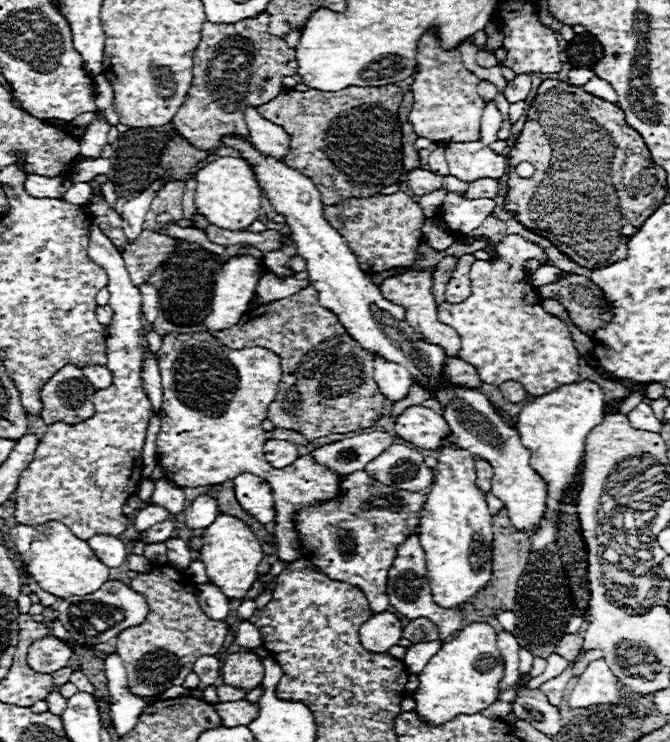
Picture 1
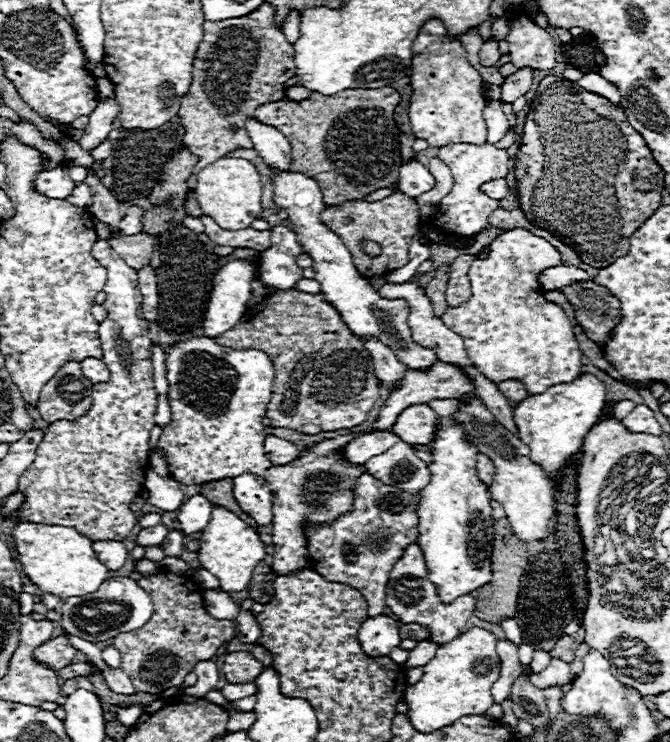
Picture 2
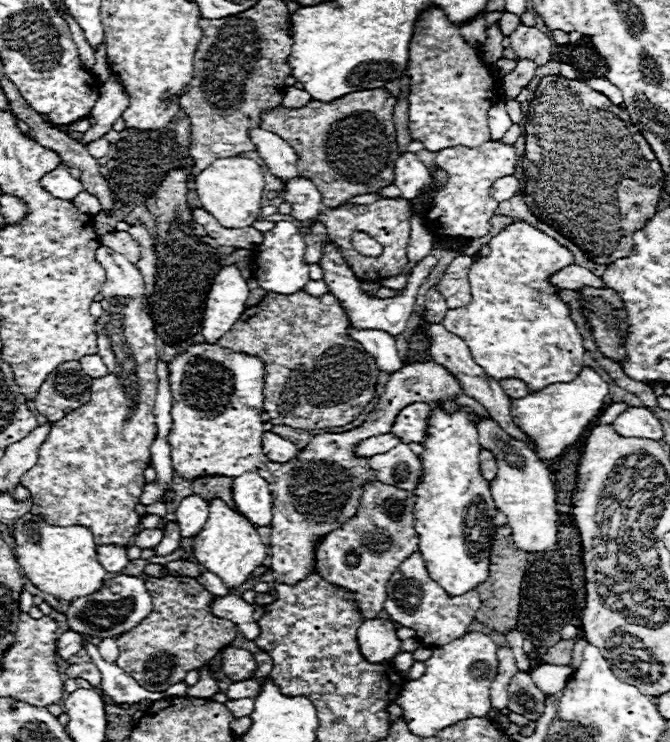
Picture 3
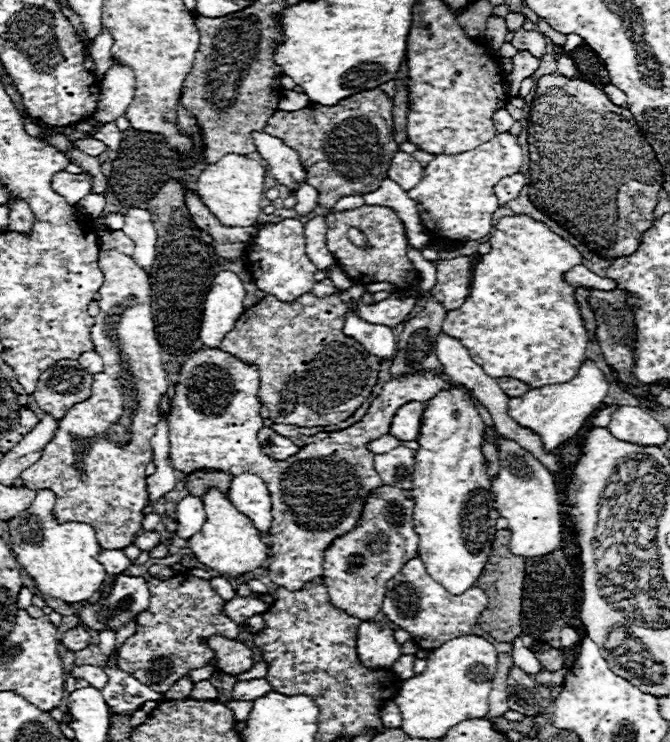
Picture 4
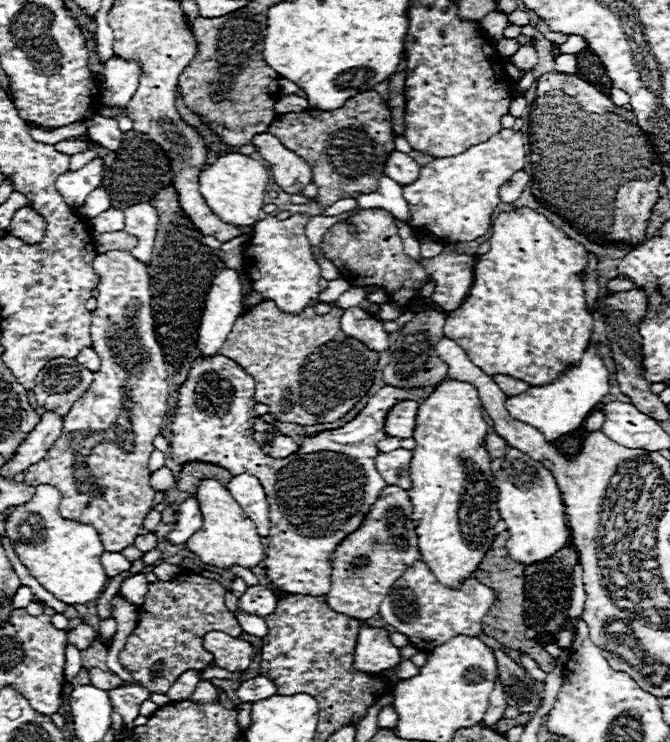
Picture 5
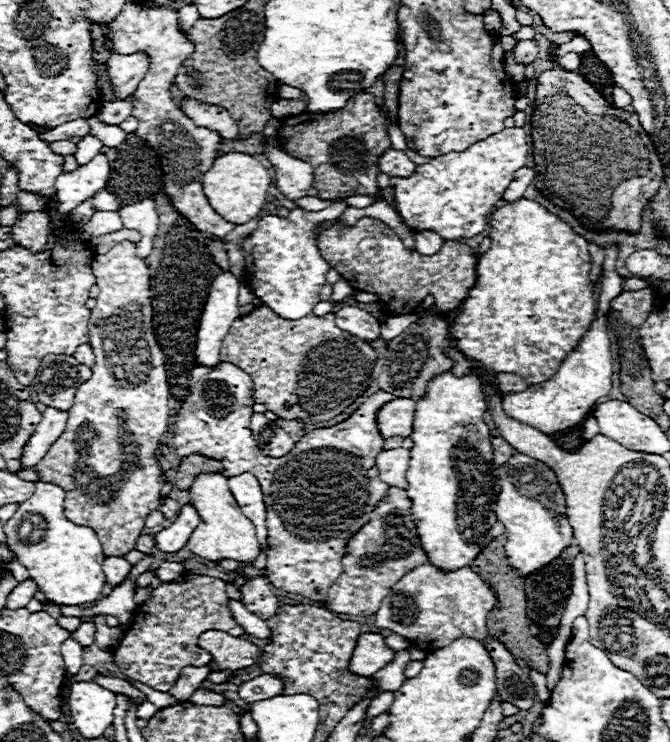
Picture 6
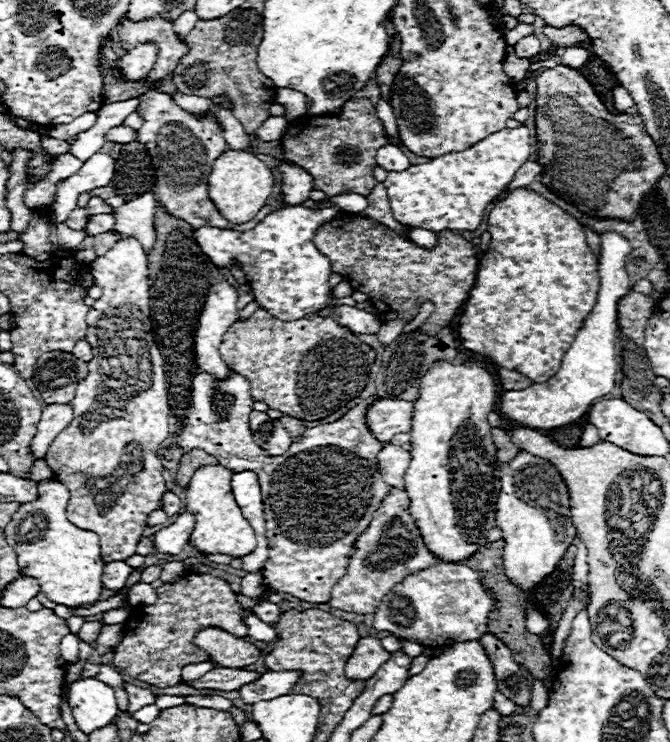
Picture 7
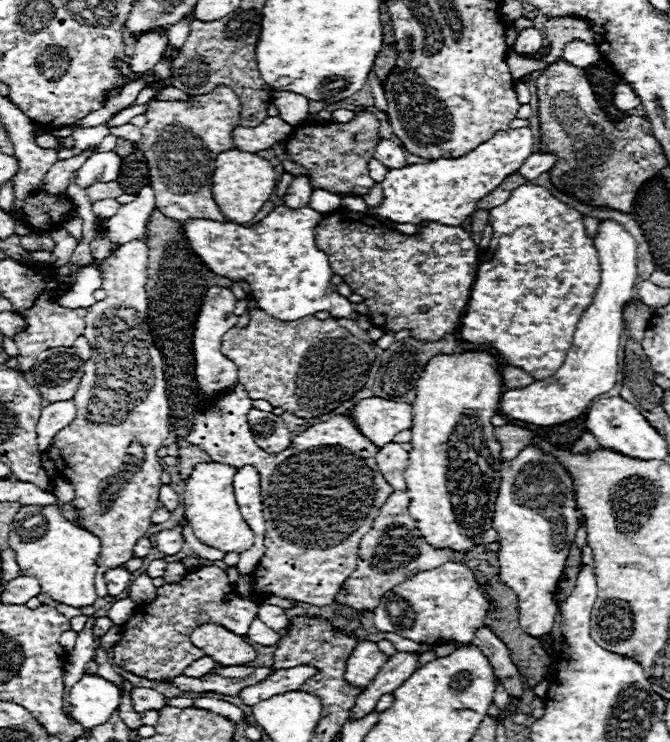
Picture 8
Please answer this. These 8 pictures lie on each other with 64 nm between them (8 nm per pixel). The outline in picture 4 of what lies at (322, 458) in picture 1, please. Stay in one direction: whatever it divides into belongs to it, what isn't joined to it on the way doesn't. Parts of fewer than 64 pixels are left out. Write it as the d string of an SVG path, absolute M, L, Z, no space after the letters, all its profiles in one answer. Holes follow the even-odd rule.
M382 436L382 438L376 438L376 440L372 440L370 444L368 444L368 450L370 452L374 452L374 454L384 454L384 452L390 452L392 448L396 448L396 446L400 446L402 442L398 440L398 438L394 438L394 436Z

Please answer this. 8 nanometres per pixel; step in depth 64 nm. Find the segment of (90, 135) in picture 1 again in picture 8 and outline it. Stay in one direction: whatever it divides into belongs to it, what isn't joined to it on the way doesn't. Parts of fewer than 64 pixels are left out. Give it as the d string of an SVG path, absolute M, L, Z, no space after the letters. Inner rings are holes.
M158 32L142 36L136 44L134 44L134 52L132 52L132 62L128 62L130 70L134 74L144 74L150 72L162 58L166 48L166 36L160 36Z

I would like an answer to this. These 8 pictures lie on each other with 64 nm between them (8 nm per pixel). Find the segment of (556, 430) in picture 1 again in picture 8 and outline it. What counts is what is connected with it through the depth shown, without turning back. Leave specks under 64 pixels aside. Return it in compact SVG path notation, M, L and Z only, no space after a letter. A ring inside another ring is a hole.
M602 222L594 248L600 260L600 288L596 290L594 302L580 318L574 332L574 342L566 354L562 368L548 380L534 382L526 388L506 390L500 398L500 410L504 416L534 426L556 426L586 412L590 402L600 394L606 394L616 384L616 352L620 346L620 336L624 332L622 310L624 304L632 300L636 286L636 242L634 238L616 222Z

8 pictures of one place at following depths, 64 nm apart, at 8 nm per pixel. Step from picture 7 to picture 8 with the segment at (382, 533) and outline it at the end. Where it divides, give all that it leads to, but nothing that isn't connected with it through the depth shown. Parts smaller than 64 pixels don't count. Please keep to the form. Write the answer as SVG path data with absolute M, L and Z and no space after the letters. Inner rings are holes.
M394 490L388 496L384 506L380 508L380 514L376 516L372 530L366 536L362 536L358 544L358 564L354 572L348 576L348 580L344 580L342 588L336 592L334 604L374 612L374 608L380 604L380 598L396 584L408 580L408 576L414 576L422 570L438 568L440 564L454 560L454 552L436 550L422 538L420 530L416 528L416 522L408 514L408 504L410 498L406 492Z

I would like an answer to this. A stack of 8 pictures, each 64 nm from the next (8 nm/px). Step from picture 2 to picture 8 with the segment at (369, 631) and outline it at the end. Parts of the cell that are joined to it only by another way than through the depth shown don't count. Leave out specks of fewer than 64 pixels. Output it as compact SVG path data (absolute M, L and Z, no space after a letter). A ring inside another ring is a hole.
M360 640L346 662L346 680L356 684L358 688L366 688L366 684L376 676L376 672L386 664L388 656L380 652L378 644L372 640Z

